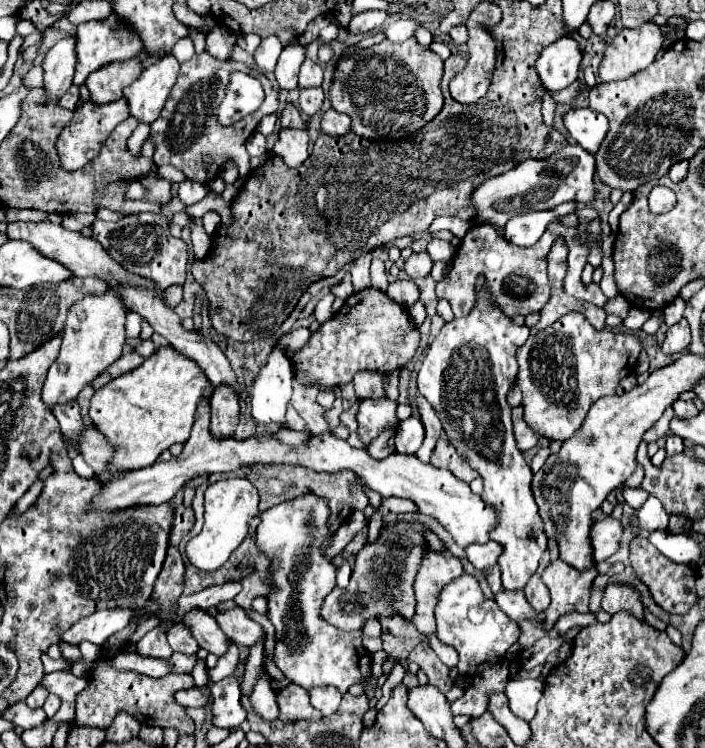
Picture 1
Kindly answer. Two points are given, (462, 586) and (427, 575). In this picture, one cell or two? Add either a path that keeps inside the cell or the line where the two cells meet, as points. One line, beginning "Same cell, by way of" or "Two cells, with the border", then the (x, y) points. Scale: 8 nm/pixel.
Two cells, with the border (437, 636), (434, 608), (437, 604), (439, 593), (445, 588), (445, 585), (448, 585), (453, 579), (460, 577), (464, 573)

